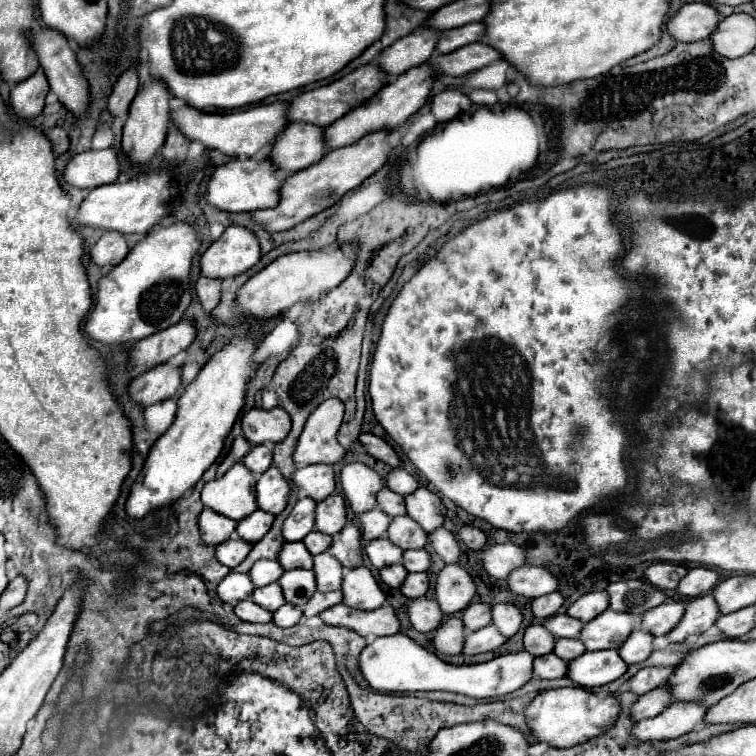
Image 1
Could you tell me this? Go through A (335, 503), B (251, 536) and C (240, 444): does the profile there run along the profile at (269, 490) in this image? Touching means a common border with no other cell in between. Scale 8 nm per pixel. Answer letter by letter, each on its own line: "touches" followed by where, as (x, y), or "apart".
A: apart
B: touches (266, 512)
C: apart

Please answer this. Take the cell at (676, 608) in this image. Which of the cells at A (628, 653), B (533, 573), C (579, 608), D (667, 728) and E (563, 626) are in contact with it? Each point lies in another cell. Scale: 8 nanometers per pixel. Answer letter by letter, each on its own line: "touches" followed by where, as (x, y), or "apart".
A: touches (647, 632)
B: apart
C: apart
D: apart
E: apart

